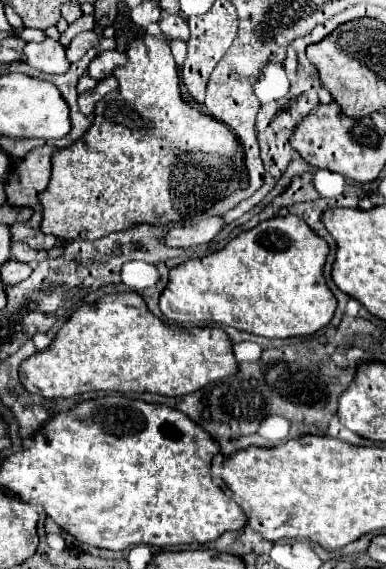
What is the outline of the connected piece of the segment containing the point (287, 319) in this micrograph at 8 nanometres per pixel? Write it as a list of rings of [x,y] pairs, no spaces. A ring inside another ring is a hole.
[[[292,214],[276,216],[260,222],[252,230],[238,234],[222,250],[208,254],[204,258],[188,260],[172,268],[158,306],[166,318],[178,322],[224,324],[266,338],[310,336],[322,326],[326,326],[336,310],[336,298],[322,276],[326,256],[328,256],[326,240],[318,238],[310,230],[310,226],[302,222],[302,218]]]

